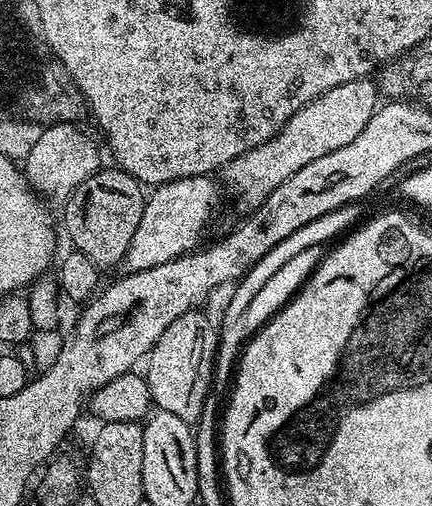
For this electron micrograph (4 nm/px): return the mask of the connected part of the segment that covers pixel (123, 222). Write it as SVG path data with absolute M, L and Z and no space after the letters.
M101 169L96 171L82 185L78 185L68 194L62 204L64 210L64 227L68 230L68 239L75 250L85 254L99 269L105 267L119 268L126 257L126 249L130 249L130 240L138 230L138 221L142 221L142 209L146 198L145 188L130 173L119 169Z

